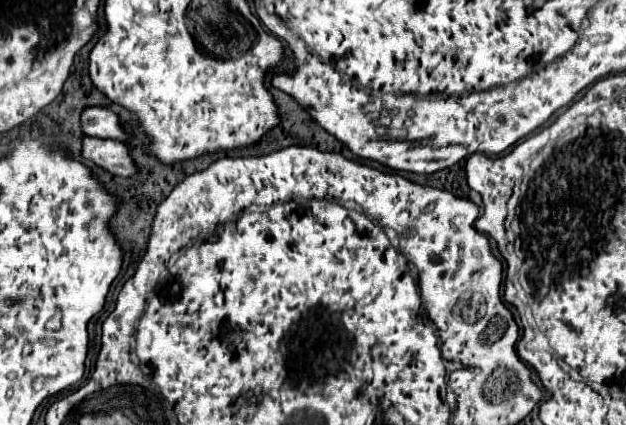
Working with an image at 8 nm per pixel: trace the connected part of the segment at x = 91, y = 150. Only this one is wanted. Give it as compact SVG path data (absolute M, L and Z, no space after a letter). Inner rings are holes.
M86 136L82 142L82 156L86 160L92 160L96 166L124 178L134 176L140 170L130 156L130 146L118 140L100 140Z

